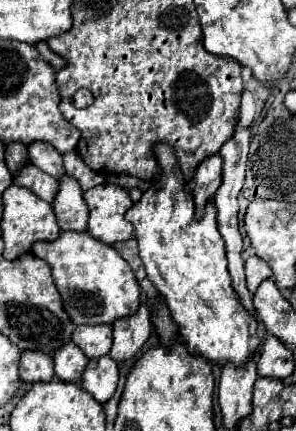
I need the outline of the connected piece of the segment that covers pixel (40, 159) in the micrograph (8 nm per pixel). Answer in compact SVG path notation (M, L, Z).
M31 143L29 147L29 161L43 169L43 173L51 175L51 177L63 177L65 175L65 167L63 167L63 157L57 153L57 149L51 143Z

